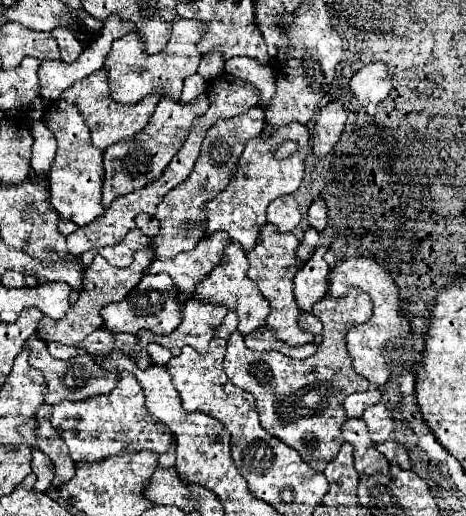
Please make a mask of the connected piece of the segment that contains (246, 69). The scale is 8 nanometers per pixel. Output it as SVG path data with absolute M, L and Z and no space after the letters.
M231 57L225 61L225 71L229 75L235 75L249 85L253 85L259 95L259 107L267 109L273 95L275 95L275 71L269 65L261 65L251 57Z

